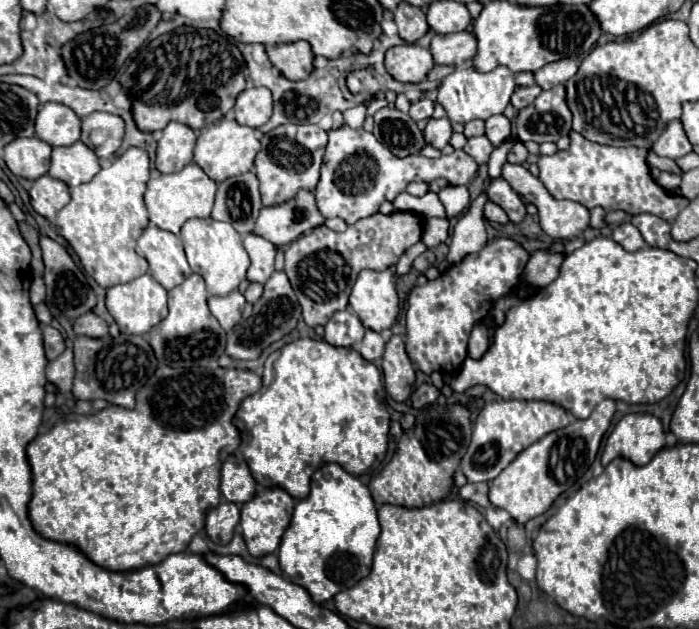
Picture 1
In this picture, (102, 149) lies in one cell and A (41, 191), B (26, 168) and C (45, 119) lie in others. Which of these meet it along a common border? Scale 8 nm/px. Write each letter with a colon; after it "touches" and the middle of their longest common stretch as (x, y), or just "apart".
A: apart
B: apart
C: touches (80, 129)

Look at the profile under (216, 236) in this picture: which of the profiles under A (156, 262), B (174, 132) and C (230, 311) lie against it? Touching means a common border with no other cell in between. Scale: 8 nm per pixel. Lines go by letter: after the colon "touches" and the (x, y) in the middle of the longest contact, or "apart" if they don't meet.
A: touches (185, 254)
B: apart
C: touches (226, 294)

